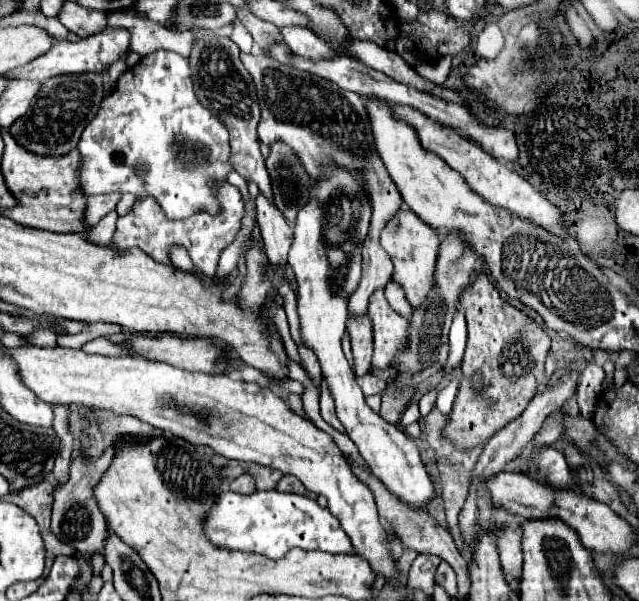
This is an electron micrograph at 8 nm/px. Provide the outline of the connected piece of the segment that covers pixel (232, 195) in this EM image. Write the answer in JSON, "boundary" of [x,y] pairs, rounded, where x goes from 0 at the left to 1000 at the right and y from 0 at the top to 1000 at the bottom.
{"boundary":[[[343,301],[343,308],[336,308],[336,311],[340,311],[340,334],[343,334],[343,344],[346,344],[343,354],[324,358],[321,351],[311,351],[311,354],[305,354],[305,358],[299,358],[296,364],[286,364],[286,368],[264,368],[252,351],[249,338],[243,338],[243,331],[236,331],[233,324],[227,324],[224,331],[214,328],[205,351],[183,364],[183,381],[180,381],[174,411],[180,411],[180,414],[218,411],[221,418],[236,424],[246,438],[268,441],[264,418],[268,418],[271,408],[283,408],[283,411],[293,414],[296,428],[302,431],[305,444],[315,454],[336,458],[343,424],[355,408],[365,404],[371,384],[377,381],[377,364],[383,358],[377,321],[368,308],[362,308],[355,301]]]}

